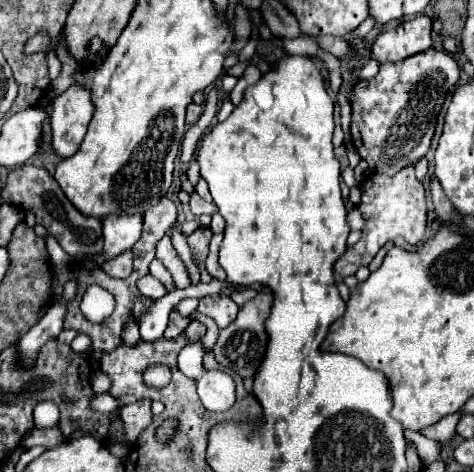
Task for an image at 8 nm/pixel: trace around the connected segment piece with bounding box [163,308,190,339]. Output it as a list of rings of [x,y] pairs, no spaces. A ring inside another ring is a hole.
[[[172,308],[169,315],[169,323],[164,332],[165,339],[173,339],[176,338],[180,333],[186,329],[189,325],[190,320],[186,317],[181,316],[175,308]]]

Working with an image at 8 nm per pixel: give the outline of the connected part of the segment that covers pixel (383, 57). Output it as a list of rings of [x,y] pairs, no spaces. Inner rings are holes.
[[[426,15],[406,19],[400,27],[392,31],[384,31],[376,37],[370,47],[370,59],[378,63],[386,61],[402,61],[408,55],[416,55],[418,51],[430,49],[430,31],[432,19]]]

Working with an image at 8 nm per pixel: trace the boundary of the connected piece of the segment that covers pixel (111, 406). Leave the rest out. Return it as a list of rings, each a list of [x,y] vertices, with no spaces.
[[[108,392],[103,394],[95,394],[91,399],[91,407],[102,413],[109,413],[119,410],[124,406],[120,401],[114,399]]]

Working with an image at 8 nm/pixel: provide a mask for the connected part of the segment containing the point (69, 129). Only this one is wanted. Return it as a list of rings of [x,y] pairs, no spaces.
[[[68,87],[54,99],[52,109],[52,147],[62,159],[80,147],[92,119],[92,99],[88,87]]]

